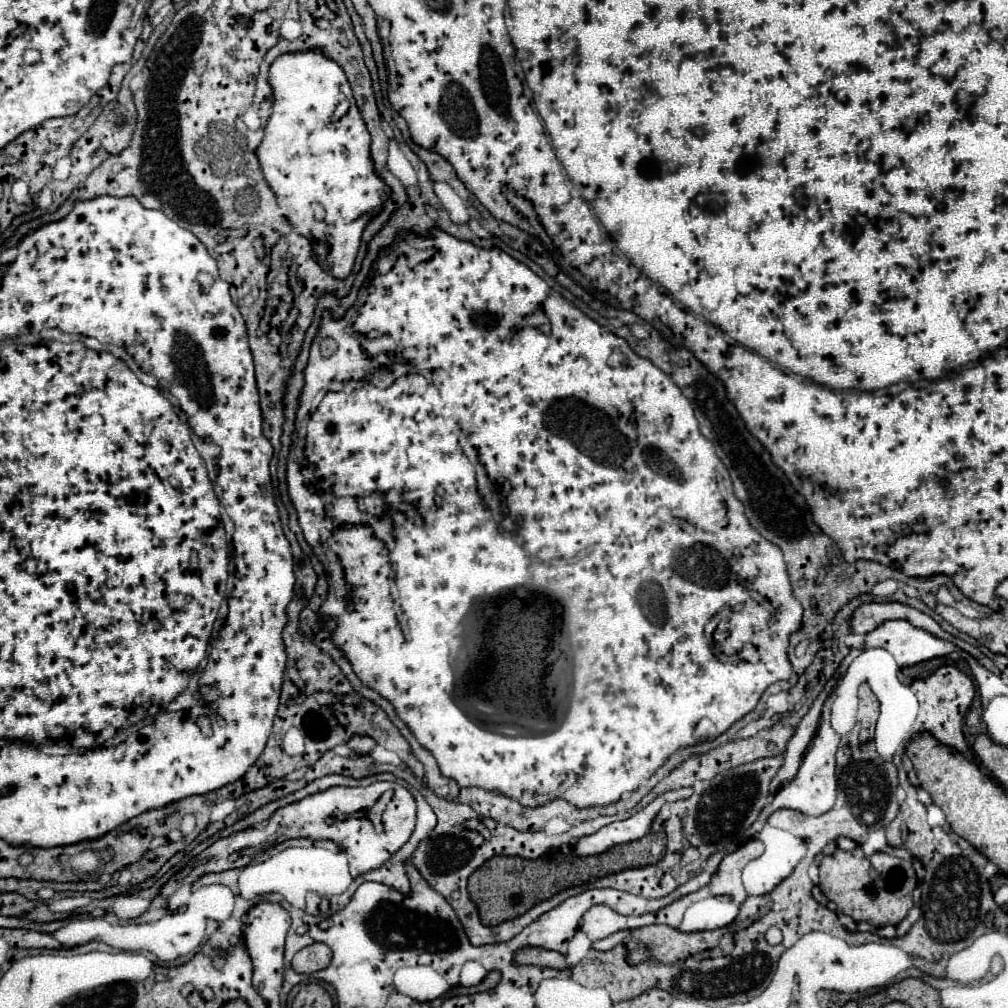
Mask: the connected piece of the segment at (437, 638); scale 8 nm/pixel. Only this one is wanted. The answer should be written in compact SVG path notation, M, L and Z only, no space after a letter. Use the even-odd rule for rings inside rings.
M431 229L431 237L415 237L413 233L407 233L407 241L409 241L411 247L415 247L415 249L435 249L435 255L433 255L429 261L419 263L417 267L407 267L407 259L405 259L405 257L399 257L389 273L385 273L385 275L375 275L375 277L371 279L371 283L369 283L369 297L367 297L367 303L365 303L365 305L361 305L361 307L357 307L357 309L349 309L349 313L347 313L343 319L339 319L339 321L337 321L337 319L331 319L331 311L325 309L323 315L321 315L321 325L319 325L317 337L313 339L313 345L317 345L317 343L319 343L321 339L325 339L325 337L333 337L335 341L339 341L339 339L345 337L345 321L351 321L351 323L353 323L353 329L359 329L357 335L361 335L363 331L365 331L367 337L391 335L391 337L395 339L395 343L399 345L397 359L401 359L401 361L415 361L419 371L423 371L423 369L431 371L431 379L429 379L429 381L425 379L425 375L419 373L417 377L403 375L401 379L397 379L397 381L395 381L391 387L387 387L387 389L377 389L377 387L373 387L373 385L365 385L365 387L357 389L352 394L346 394L343 391L328 392L317 407L317 411L311 413L311 417L309 417L309 425L307 425L307 443L305 443L305 465L301 467L301 465L295 463L295 459L291 459L291 457L289 457L289 461L287 461L287 491L289 491L289 499L291 499L293 507L297 509L299 525L301 525L301 529L303 529L305 541L307 541L313 549L329 547L331 551L337 551L337 557L339 557L339 561L341 561L341 565L343 565L343 571L345 571L347 589L349 589L349 593L347 593L347 601L339 601L333 593L327 593L327 599L325 599L323 605L319 607L319 617L321 617L323 621L327 621L327 619L333 619L333 621L335 621L337 627L335 627L333 633L331 633L331 641L335 643L335 647L337 647L339 651L343 651L343 655L345 655L347 661L351 663L355 675L361 679L361 683L363 683L365 687L377 691L383 699L391 701L391 705L395 707L399 719L411 729L411 733L413 733L415 739L419 741L419 745L425 747L427 751L431 751L431 755L435 757L435 761L437 761L437 765L439 765L443 777L455 779L461 787L481 787L481 789L487 789L487 791L497 791L497 793L501 793L501 795L505 795L505 797L515 799L517 803L521 803L521 805L525 805L525 807L539 807L539 805L545 805L545 803L549 803L549 801L553 801L553 799L565 799L565 801L569 801L571 805L575 805L575 807L579 807L579 809L597 807L597 805L611 805L611 803L619 801L619 799L623 797L623 793L633 793L635 789L639 789L639 787L641 787L641 785L643 785L643 783L645 783L645 781L647 781L647 779L649 779L649 777L651 777L651 775L653 775L653 773L655 773L655 771L657 771L657 769L659 769L659 767L661 767L661 765L663 765L663 763L675 753L675 751L679 751L679 749L683 749L683 747L689 747L689 745L697 745L697 743L703 741L703 739L715 739L715 737L719 737L721 733L725 733L735 721L739 721L741 717L745 717L747 713L751 713L751 711L757 707L757 703L759 703L763 691L765 691L771 683L787 681L787 679L791 677L791 671L793 671L793 669L791 669L791 663L789 663L789 657L787 657L787 647L789 647L789 637L791 637L795 631L801 629L803 607L799 605L799 601L797 601L797 599L793 597L793 593L791 593L789 573L787 573L787 567L785 567L785 561L783 561L783 553L781 553L781 549L779 549L777 545L773 545L771 541L767 541L765 537L761 537L761 535L749 525L749 521L747 521L747 517L745 517L743 503L741 503L741 501L735 497L735 493L733 493L733 483L731 483L731 477L729 477L729 473L727 473L727 467L725 467L723 461L719 461L719 457L715 455L715 447L711 445L711 441L707 441L707 439L701 435L701 431L699 431L699 423L697 423L697 419L695 419L695 415L693 415L693 409L691 409L691 403L689 403L687 397L681 393L681 389L671 381L671 377L667 377L667 375L665 375L659 367L655 367L649 359L643 359L643 357L639 357L637 353L633 353L633 349L627 345L625 339L621 339L621 337L617 337L617 335L613 335L613 333L607 333L601 325L597 325L593 319L589 319L587 315L583 315L575 305L571 305L567 299L563 299L559 293L555 293L555 291L553 291L553 289L551 289L551 287L549 287L539 275L535 275L527 265L519 263L517 259L513 259L511 255L507 255L505 251L501 251L499 247L491 247L491 249L477 247L477 245L471 245L471 243L467 243L467 241L461 241L461 239L451 237L449 233L443 233L441 229ZM537 305L543 305L543 309L545 309L545 313L547 313L547 317L549 317L549 333L543 333L539 327L521 327L523 319L529 317L529 315L537 309ZM615 347L621 349L621 351L629 357L629 367L617 367L617 369L613 369L613 367L607 365L607 359L609 359L609 355L611 355L611 351L613 351ZM461 433L463 433L465 437L469 437L469 443L477 449L477 453L479 453L479 455L477 455L477 457L479 457L479 463L485 465L489 479L491 479L493 483L495 483L495 481L509 481L511 487L513 487L511 495L507 497L507 507L505 507L507 515L505 515L505 521L503 521L503 533L499 533L495 521L491 519L491 513L485 509L485 505L483 505L481 499L479 499L477 485L475 485L475 469L473 469L473 465L469 463L469 459L463 455L463 451L461 451L461 447L459 447L459 435L461 435ZM311 487L315 487L315 489L319 489L319 491L325 493L331 492L335 497L337 497L337 495L353 495L353 497L357 499L359 507L361 507L363 511L367 511L367 513L381 513L381 511L385 509L385 501L381 499L381 493L385 493L387 489L403 491L405 497L407 497L411 503L417 505L417 511L421 513L421 517L423 517L423 521L427 523L427 527L417 527L417 525L413 523L413 519L407 519L403 513L389 511L389 513L393 513L393 535L395 535L395 553L389 555L387 549L385 549L385 545L383 545L379 539L375 539L371 527L361 527L361 525L355 525L355 527L353 527L353 525L349 525L349 527L339 527L339 525L333 525L331 521L323 519L323 503L321 503L321 497L319 497L317 493L313 493L310 490ZM391 561L395 561L395 565L397 565L397 569L395 569L395 585L397 585L397 591L399 591L401 611L403 611L403 617L405 617L407 627L409 627L409 641L405 641L405 635L403 635L401 625L399 625L397 615L395 615L395 603L393 603L393 597L391 597L391 591L389 591L389 589L391 589L391 581L389 581L389 577L391 577ZM519 586L526 588L532 593L545 594L545 598L560 604L560 609L562 609L561 639L559 639L559 643L555 645L555 651L557 651L557 655L561 655L561 659L565 657L565 663L567 663L567 678L573 678L573 693L565 693L565 699L563 699L563 707L561 707L561 713L563 713L561 717L563 717L563 719L561 719L561 725L555 729L555 721L553 721L553 723L551 723L553 727L551 727L549 731L545 731L545 733L529 731L529 733L535 733L535 735L519 735L519 733L517 733L517 727L511 727L511 725L507 726L507 733L504 734L498 734L484 729L478 724L471 723L471 721L463 715L463 711L457 707L451 697L454 681L459 681L458 677L457 679L455 677L459 665L467 665L469 675L473 673L473 667L475 668L476 665L478 665L478 669L480 669L479 672L482 672L478 673L480 679L487 676L486 671L489 671L487 668L490 667L487 663L489 663L491 659L473 659L473 655L479 655L479 653L483 651L482 642L483 632L485 630L485 627L475 626L474 622L469 623L463 619L465 613L469 611L473 599L477 599L477 597L497 595ZM745 645L753 645L753 647L757 649L757 655L759 655L757 661L747 661L747 659L735 659L735 657L733 657L733 655L741 653ZM701 721L711 721L711 729L703 731L703 739L697 739L697 735L701 733L701 729L699 729L699 727L701 727Z

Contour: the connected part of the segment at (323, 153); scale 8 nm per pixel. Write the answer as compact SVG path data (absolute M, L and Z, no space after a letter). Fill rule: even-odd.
M321 51L289 53L277 57L269 71L269 83L273 87L273 113L265 127L265 139L257 149L261 171L277 197L279 211L293 223L297 233L305 235L317 245L329 247L329 271L333 277L345 279L353 269L365 225L385 201L381 193L385 183L375 175L373 161L369 157L369 131L357 109L349 109L343 117L335 119L337 105L345 99L351 101L353 95L343 69ZM313 203L325 205L327 215L323 221L313 217Z

